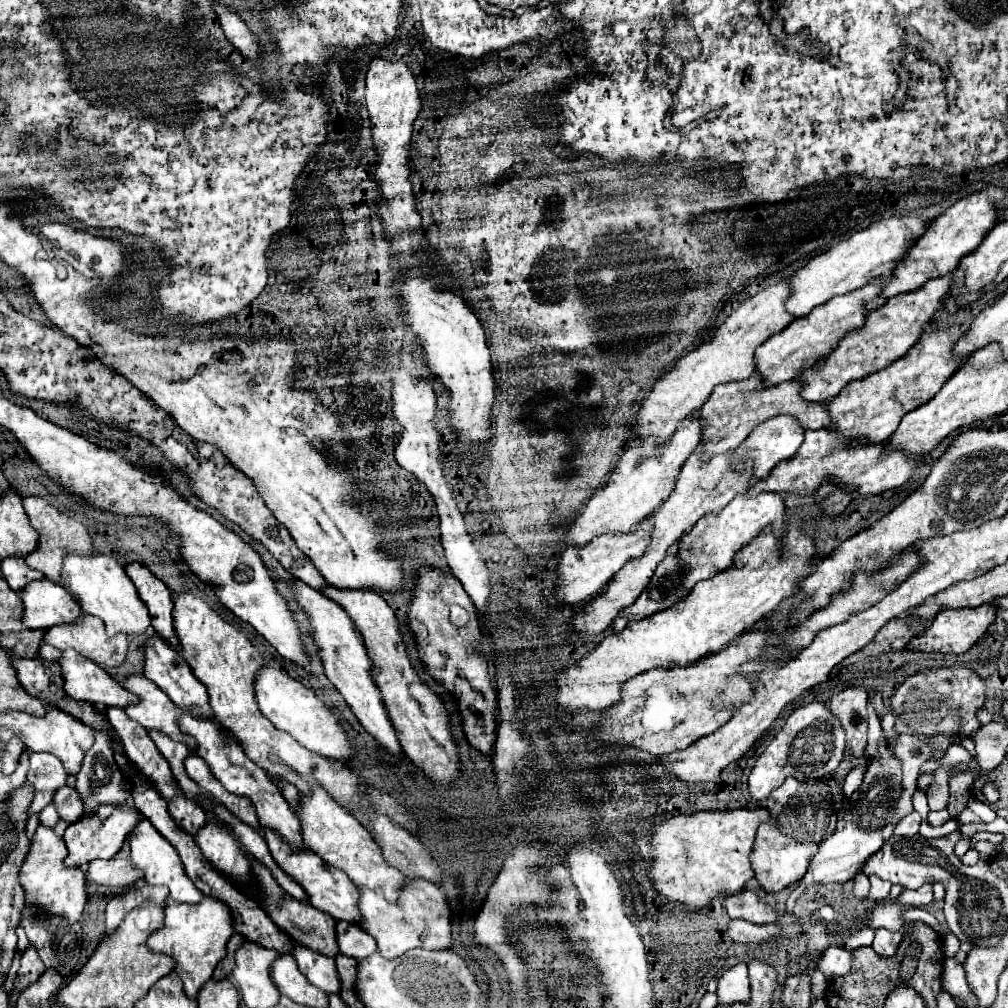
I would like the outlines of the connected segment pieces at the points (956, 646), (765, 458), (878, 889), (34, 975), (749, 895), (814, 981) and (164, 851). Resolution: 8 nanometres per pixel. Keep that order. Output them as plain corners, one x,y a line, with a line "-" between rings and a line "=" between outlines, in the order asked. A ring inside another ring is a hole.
980,605
974,609
948,609
942,611
934,617
932,625
920,633
918,637
914,637
906,649
908,651
926,651
926,653
952,653
952,655
960,655
966,653
976,641
980,641
986,633
986,629
990,627
990,623
994,621
994,607
992,605
=
780,415
780,417
774,417
770,421
764,421
734,451
734,469
742,471
744,465
746,465
746,459
752,459
752,475
758,477
758,479
764,479
780,461
790,459
798,451
802,441
804,441
804,429
798,425
796,419
792,419
788,415
=
872,875
870,877
870,899
874,899
874,901
882,901
882,899
886,899
888,895
890,895
890,887
892,887
892,883
890,881
882,881
882,879
878,879
876,875
=
28,947
26,953
22,955
20,959
20,969
16,973
16,979
14,979
14,987
20,991
20,989
26,989
28,985
32,985
34,981
38,981
38,977
46,971
46,967
42,965
40,957
38,957
38,951
34,947
=
740,891
740,893
728,895
724,899
724,907
726,907
730,919
746,919
746,921
758,923
758,925
776,923
776,919
778,919
776,909
766,905
752,891
=
810,968
807,972
808,977
810,977
810,995
814,999
824,997
824,993
826,993
826,979
824,979
823,973
818,968
=
142,817
142,821
138,821
138,825
130,831
128,841
130,841
130,857
132,857
134,865
140,867
146,873
146,883
148,885
168,885
170,897
174,901
178,901
178,903
196,903
196,901
202,899
202,891
196,889
196,885
184,873
184,867
182,867
178,851
170,845
170,841
166,841
154,829
154,825
150,825
150,821
146,821

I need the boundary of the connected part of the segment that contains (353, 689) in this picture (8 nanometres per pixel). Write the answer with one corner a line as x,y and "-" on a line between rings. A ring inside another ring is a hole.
294,579
292,583
292,593
298,601
298,605
302,607
302,611
310,617
310,625
312,625
312,637
314,637
314,645
320,653
320,659
324,663
324,673
330,679
330,683
344,695
346,703
350,705
350,709
354,711
354,715
360,719
360,723
364,725
364,729
374,735
386,749
390,749
392,753
400,755
402,747
398,743
398,737
392,729
392,723
388,719
386,707
380,699
380,691
370,675
370,659
364,647
362,637
358,637
358,631
354,629
350,617
346,615
344,609
340,609
338,603
322,597
320,591
310,589
310,585
300,583
298,579

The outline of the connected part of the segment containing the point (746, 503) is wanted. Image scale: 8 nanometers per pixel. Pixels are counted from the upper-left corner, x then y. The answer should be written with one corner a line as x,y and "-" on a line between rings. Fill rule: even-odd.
746,493
736,495
718,515
702,517
696,527
680,539
678,543
678,557
682,557
682,565
686,565
686,573
682,573
682,583
692,589
698,581
710,579
716,573
730,567
732,555
750,543
764,527
772,527
772,533
782,541
784,533
784,501
780,493
762,493
758,497
748,497

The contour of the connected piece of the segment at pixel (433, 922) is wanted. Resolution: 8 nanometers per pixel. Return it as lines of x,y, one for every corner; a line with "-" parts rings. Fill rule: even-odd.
406,879
406,887
400,899
400,905
388,903
382,895
376,895
370,889
360,889
360,911
362,911
362,929
378,941
382,957
396,959
410,949
452,949
452,905
442,893
440,887
428,881

